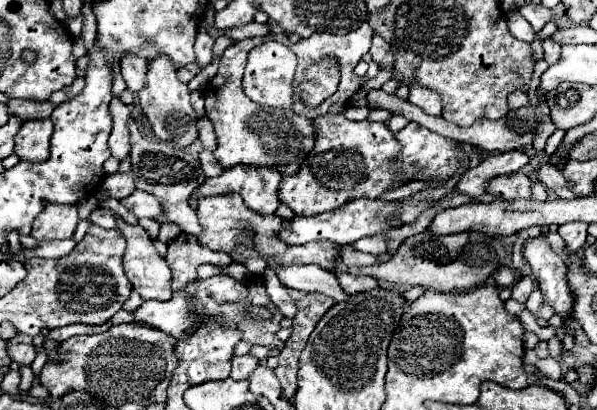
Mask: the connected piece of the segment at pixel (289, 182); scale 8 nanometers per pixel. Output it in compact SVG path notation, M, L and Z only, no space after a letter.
M327 115L325 119L315 119L317 137L311 157L299 169L299 175L283 177L279 187L279 197L289 205L295 215L315 215L331 211L347 199L377 195L399 187L397 177L391 173L391 163L401 151L395 135L383 125L373 121L347 121L343 115Z

